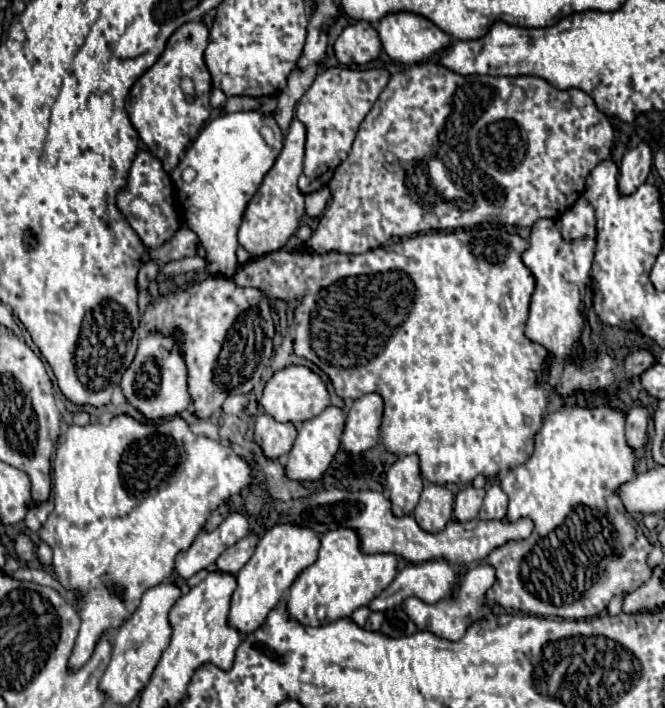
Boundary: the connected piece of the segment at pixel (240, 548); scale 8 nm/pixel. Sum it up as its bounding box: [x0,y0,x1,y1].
[217,534,257,576]

